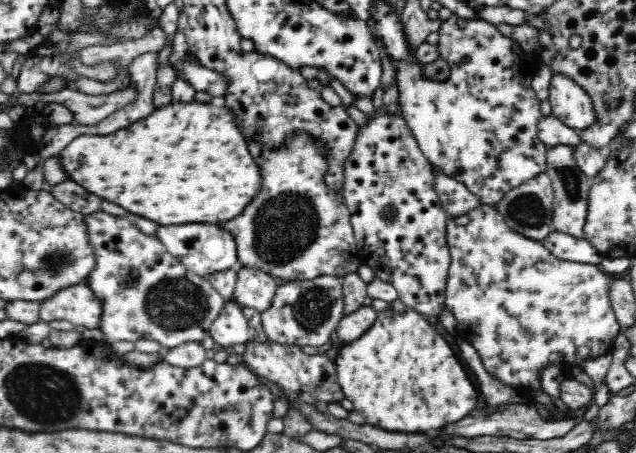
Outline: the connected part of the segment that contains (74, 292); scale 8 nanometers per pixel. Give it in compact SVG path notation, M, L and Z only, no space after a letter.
M85 282L61 288L40 302L39 321L65 320L71 326L97 329L101 324L102 304Z

